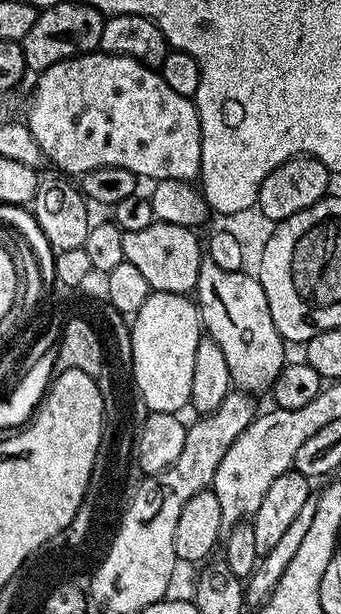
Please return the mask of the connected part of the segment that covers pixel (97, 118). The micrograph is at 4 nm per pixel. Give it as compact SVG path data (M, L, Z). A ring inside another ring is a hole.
M95 51L87 52L84 56L75 56L69 60L58 62L50 66L45 72L39 73L35 77L36 89L32 92L32 105L28 108L26 123L30 134L34 134L34 142L42 146L42 154L49 165L61 168L64 173L72 178L79 178L85 172L98 170L98 166L122 166L130 170L137 178L148 179L148 182L157 180L186 180L195 181L200 174L200 159L202 158L202 146L200 145L200 116L196 112L196 105L191 99L182 94L177 94L166 86L166 82L161 78L159 71L148 67L141 60L135 60L129 56L119 56L109 52Z

